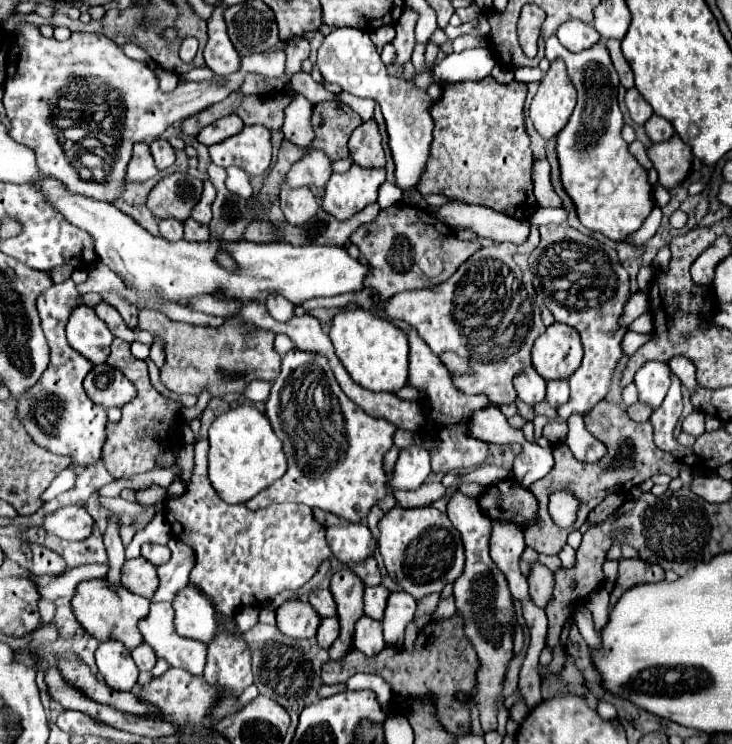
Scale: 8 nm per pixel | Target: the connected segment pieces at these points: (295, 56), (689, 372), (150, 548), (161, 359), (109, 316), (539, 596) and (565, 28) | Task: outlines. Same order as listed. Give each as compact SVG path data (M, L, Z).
M291 39L287 43L287 77L301 71L301 61L309 57L309 43L307 39Z
M677 355L677 357L673 357L667 365L669 365L671 371L681 379L681 383L689 389L689 393L693 393L693 389L697 387L697 381L695 381L695 367L693 367L693 363L691 363L687 357Z
M143 543L143 545L141 545L141 555L143 555L147 561L151 561L155 567L159 567L159 565L163 565L163 563L167 563L167 561L169 561L171 551L169 551L169 547L167 547L167 545Z
M155 339L155 341L153 341L149 359L157 365L157 369L161 369L161 367L163 367L163 363L165 363L165 353L163 353L163 345L159 343L159 339Z
M97 303L95 307L95 313L99 315L99 319L103 319L105 323L107 323L107 327L109 327L109 331L115 335L115 337L119 337L119 339L123 339L123 341L135 341L135 333L131 331L131 329L127 329L127 325L125 325L125 321L123 321L123 317L119 315L119 311L117 309L113 309L111 305L107 305L107 303Z
M535 563L529 571L529 593L533 597L533 601L537 601L543 609L545 605L549 603L551 599L551 589L553 589L553 573L541 565L541 563Z
M569 21L569 23L563 23L559 29L557 29L557 37L559 41L573 53L579 53L579 51L585 51L589 47L593 47L601 35L587 23L581 23L581 21Z

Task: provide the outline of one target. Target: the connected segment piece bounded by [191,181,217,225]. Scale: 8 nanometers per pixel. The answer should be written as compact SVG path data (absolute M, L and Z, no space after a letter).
M205 181L205 189L203 189L203 197L201 201L193 207L193 213L191 217L203 225L207 225L211 221L211 205L213 205L213 199L215 199L215 187L211 181Z

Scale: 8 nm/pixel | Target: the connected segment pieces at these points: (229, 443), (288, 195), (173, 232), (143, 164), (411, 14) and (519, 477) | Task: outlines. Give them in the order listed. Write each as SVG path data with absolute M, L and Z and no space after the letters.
M239 405L235 409L229 409L211 423L209 427L209 479L217 495L225 503L235 505L235 503L249 501L259 491L263 491L273 481L277 481L281 475L285 475L285 471L287 471L287 459L283 453L283 443L273 433L271 423L265 417L265 413L257 411L253 405Z
M285 181L281 185L279 203L281 203L281 211L285 213L287 221L293 223L293 225L305 223L319 209L319 203L317 203L317 199L315 199L315 195L311 193L309 187L293 189L293 187L287 187Z
M161 219L159 231L167 241L179 241L183 239L183 223L177 219Z
M137 143L133 147L133 157L127 167L127 181L147 181L155 177L159 171L153 165L153 157L149 151L149 143Z
M411 7L403 9L401 19L395 25L397 37L393 39L393 45L397 49L397 65L405 65L411 59L413 47L415 47L415 23L419 19L419 13Z
M523 443L523 451L515 457L515 465L513 465L513 475L515 481L529 489L531 483L535 483L537 479L545 477L549 471L553 469L553 455L551 449L545 449L537 443Z

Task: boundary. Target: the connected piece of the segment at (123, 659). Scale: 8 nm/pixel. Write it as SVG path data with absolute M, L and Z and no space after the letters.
M115 639L103 641L95 651L97 669L103 681L117 691L131 691L137 683L139 669L131 659L131 651Z

